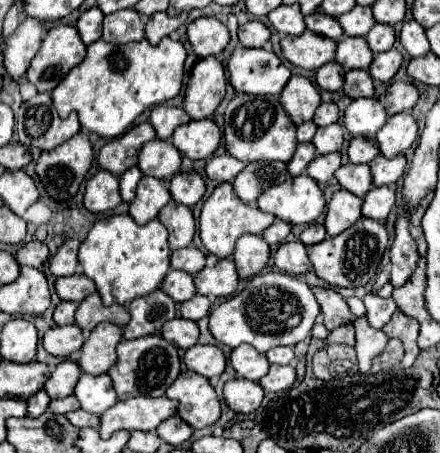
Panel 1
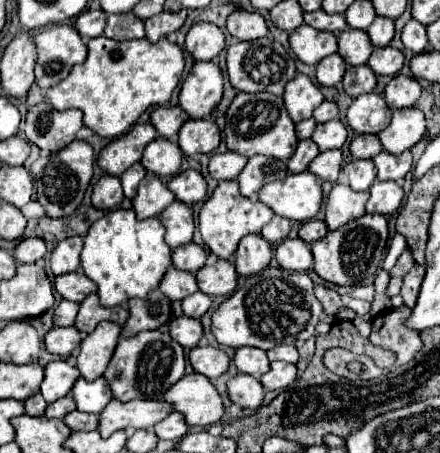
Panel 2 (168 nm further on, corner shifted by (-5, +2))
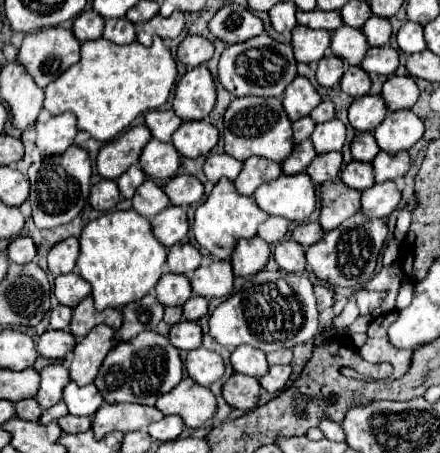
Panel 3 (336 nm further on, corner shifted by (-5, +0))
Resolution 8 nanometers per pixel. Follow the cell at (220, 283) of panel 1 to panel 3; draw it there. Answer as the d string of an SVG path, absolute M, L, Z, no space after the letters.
M214 260L208 266L200 266L192 276L192 290L202 298L230 296L232 294L232 266L226 260Z

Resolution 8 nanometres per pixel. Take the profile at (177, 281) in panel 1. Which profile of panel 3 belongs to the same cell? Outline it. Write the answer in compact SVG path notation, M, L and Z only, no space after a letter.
M164 274L156 284L156 298L164 306L182 306L184 302L166 302L166 300L188 300L192 296L190 280L180 274Z

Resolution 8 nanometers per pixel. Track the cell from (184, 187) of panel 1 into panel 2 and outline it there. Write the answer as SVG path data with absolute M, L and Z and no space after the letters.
M186 170L176 174L168 182L168 188L184 204L194 204L206 198L206 180L198 170Z

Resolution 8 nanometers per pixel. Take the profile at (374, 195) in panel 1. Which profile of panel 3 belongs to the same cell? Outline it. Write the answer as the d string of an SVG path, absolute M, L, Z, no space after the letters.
M394 182L374 184L372 188L362 192L362 214L368 218L386 218L392 210L396 210L400 202L400 190Z

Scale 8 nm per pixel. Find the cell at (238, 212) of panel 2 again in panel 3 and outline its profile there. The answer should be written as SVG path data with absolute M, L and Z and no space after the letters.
M222 178L210 192L210 196L196 208L194 216L194 236L202 248L206 248L218 260L230 260L232 250L240 238L254 238L256 230L262 222L266 222L268 214L258 208L258 204L250 196L242 196L236 192L234 182Z

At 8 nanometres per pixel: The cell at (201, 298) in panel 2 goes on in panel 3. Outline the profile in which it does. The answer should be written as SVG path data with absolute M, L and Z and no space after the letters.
M192 296L184 306L182 306L182 310L184 310L184 318L186 320L200 320L206 312L208 312L208 300L206 298L202 298L202 296Z

